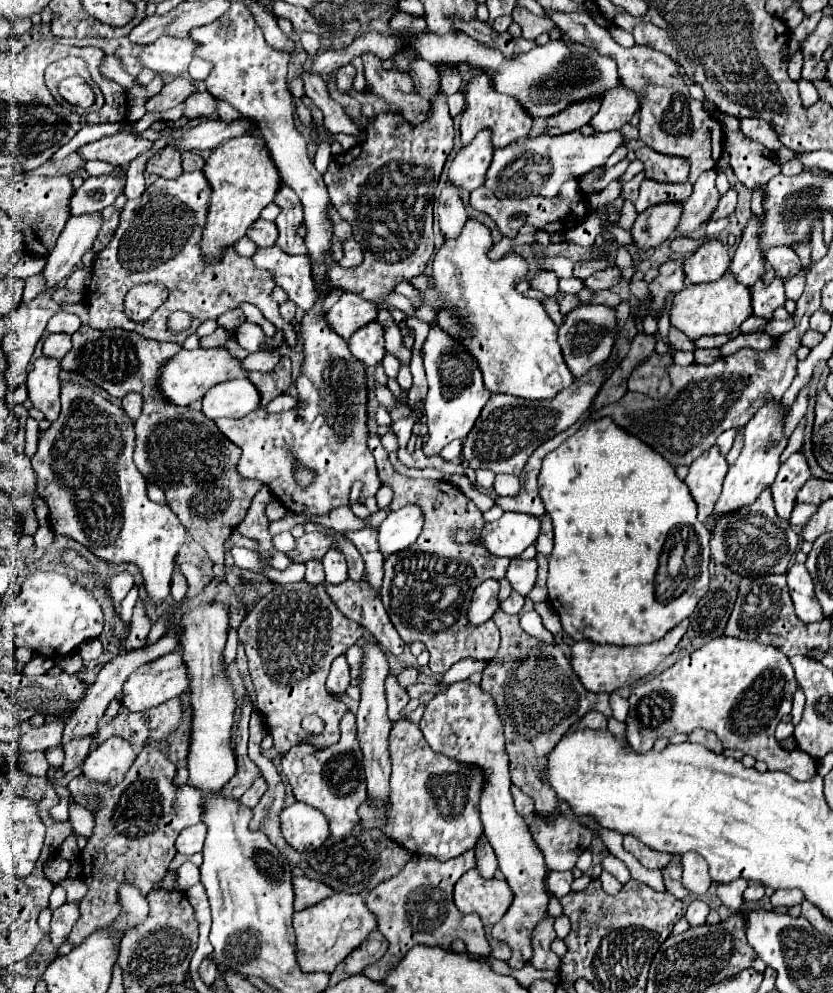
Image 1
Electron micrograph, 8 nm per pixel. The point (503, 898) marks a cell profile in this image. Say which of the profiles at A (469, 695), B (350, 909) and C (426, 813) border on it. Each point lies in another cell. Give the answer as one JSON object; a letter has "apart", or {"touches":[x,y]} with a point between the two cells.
{"A":{"touches":[511,902]},"B":"apart","C":"apart"}

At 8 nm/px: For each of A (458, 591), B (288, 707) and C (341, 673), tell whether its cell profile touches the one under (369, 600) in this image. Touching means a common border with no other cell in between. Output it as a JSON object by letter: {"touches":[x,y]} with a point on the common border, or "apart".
{"A":{"touches":[389,619]},"B":{"touches":[339,608]},"C":"apart"}

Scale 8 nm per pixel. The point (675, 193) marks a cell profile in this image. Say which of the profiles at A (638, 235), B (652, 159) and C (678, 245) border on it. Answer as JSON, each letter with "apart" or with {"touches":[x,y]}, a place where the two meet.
{"A":{"touches":[660,203]},"B":{"touches":[665,182]},"C":"apart"}

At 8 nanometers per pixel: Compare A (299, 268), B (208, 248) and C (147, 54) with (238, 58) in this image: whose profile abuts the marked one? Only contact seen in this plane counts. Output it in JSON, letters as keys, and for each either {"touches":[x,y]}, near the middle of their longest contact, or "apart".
{"A":{"touches":[314,280]},"B":{"touches":[269,155]},"C":{"touches":[195,43]}}

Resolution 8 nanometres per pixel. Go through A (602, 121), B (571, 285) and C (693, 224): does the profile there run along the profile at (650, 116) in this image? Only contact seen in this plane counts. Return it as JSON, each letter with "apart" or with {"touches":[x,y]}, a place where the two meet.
{"A":{"touches":[634,94]},"B":"apart","C":{"touches":[702,173]}}

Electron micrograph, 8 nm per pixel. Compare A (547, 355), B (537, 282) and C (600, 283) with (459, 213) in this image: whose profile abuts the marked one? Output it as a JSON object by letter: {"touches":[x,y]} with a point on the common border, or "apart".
{"A":{"touches":[459,234]},"B":"apart","C":"apart"}

